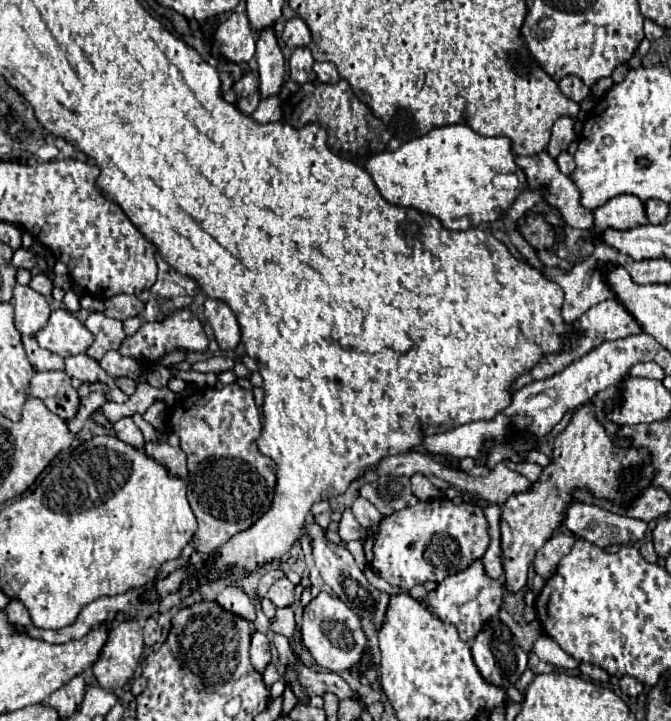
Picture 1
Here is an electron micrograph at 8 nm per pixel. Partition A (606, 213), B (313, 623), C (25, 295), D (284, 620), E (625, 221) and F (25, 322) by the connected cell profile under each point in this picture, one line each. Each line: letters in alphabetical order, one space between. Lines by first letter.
A E
B
C F
D

